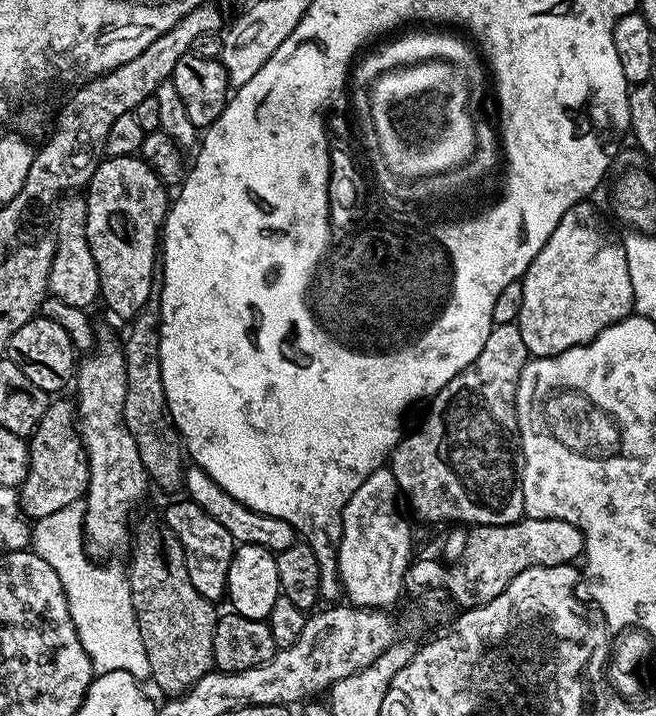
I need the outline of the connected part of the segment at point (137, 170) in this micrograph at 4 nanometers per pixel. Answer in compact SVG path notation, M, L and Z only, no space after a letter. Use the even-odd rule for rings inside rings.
M139 155L135 156L110 156L101 160L100 165L94 170L92 179L86 185L86 199L88 202L88 213L86 214L86 238L90 246L90 254L94 254L94 262L98 266L98 278L100 279L101 301L105 303L107 308L116 316L124 319L124 322L131 320L147 305L154 294L154 280L152 284L152 275L158 272L158 237L161 235L164 226L164 217L168 215L170 207L169 189L158 178L158 174L154 174L154 170L150 170L150 166Z

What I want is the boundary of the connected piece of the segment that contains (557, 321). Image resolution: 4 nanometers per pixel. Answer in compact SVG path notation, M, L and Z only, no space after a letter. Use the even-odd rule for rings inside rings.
M592 202L570 206L554 226L554 234L538 250L534 262L522 277L522 306L518 323L522 342L526 342L529 357L557 356L579 344L589 344L612 324L633 315L634 290L630 286L630 270L626 267L626 250L623 243L608 229Z

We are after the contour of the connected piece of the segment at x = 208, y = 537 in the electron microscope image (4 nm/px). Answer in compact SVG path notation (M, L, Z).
M187 498L176 500L162 515L163 523L167 531L176 535L179 551L183 552L186 558L186 570L190 574L190 582L202 598L213 602L220 602L225 599L228 590L228 571L234 551L234 541L226 526L214 522L202 506L198 506Z

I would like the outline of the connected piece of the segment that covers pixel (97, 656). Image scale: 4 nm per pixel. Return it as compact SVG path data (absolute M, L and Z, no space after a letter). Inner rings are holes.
M79 499L35 521L30 528L31 551L50 562L54 574L58 574L58 582L62 582L62 590L70 606L70 618L78 634L78 642L82 642L82 650L86 650L90 658L93 673L126 670L126 674L135 680L147 681L152 675L150 658L146 658L146 646L138 630L128 577L121 569L119 572L116 568L107 568L104 565L107 563L97 562L90 555L84 535L87 509L87 503Z

